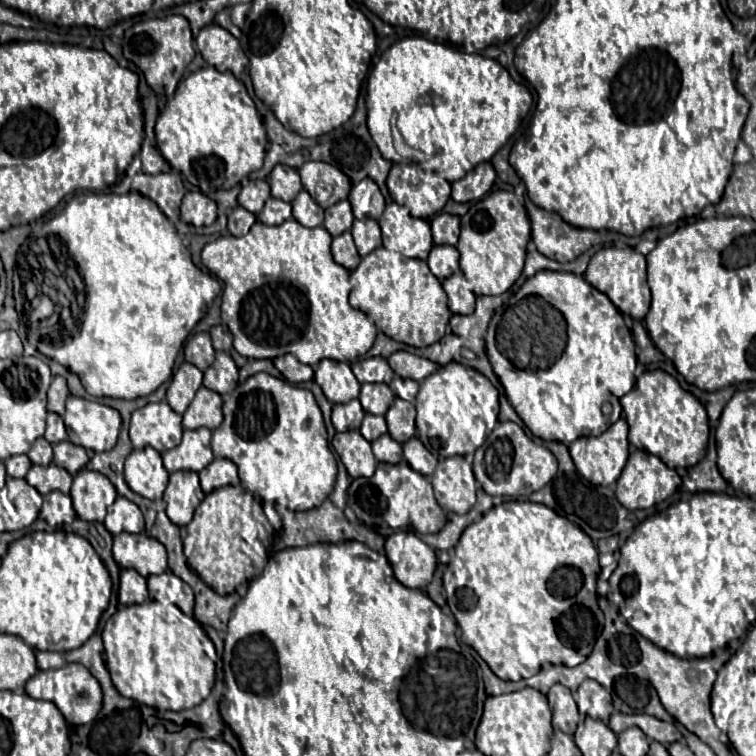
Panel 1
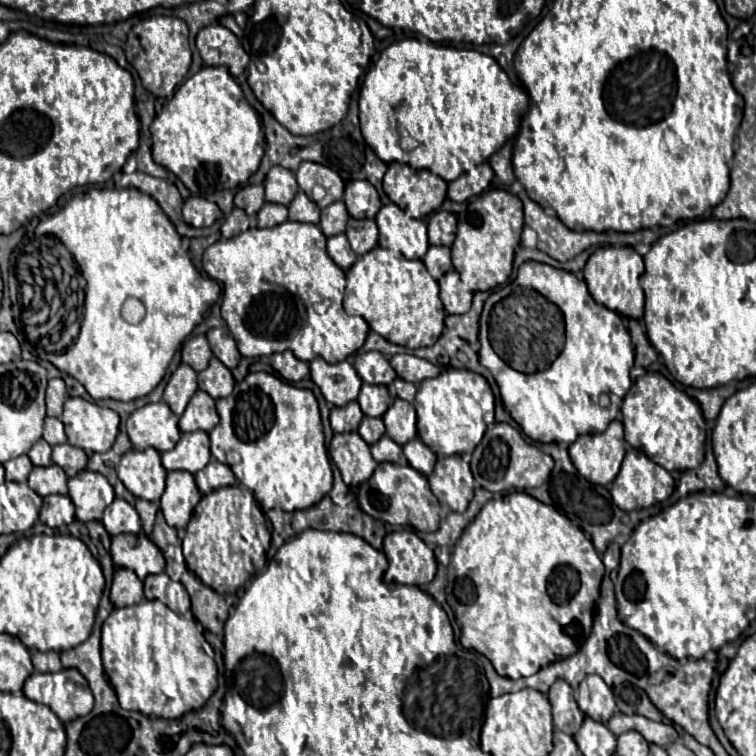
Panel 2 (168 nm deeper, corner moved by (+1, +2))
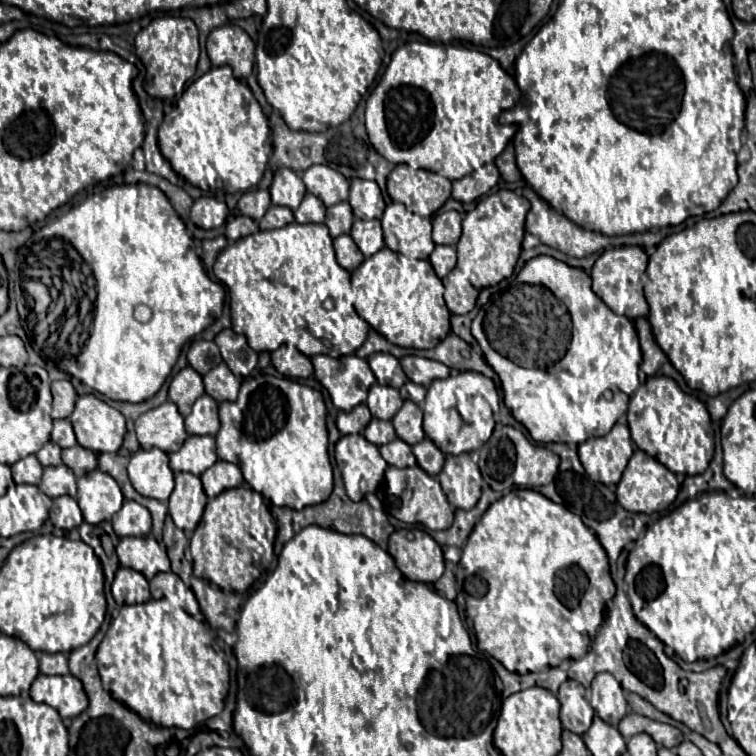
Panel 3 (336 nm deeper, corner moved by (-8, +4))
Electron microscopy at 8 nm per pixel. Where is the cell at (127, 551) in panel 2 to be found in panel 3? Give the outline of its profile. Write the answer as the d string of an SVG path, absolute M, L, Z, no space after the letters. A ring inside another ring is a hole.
M153 534L143 538L121 538L117 544L117 556L121 566L141 572L147 580L157 572L169 572L167 552L159 546Z

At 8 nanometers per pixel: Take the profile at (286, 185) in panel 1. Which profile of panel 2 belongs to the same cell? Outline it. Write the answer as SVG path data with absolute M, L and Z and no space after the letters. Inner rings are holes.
M272 166L264 180L264 188L266 188L268 202L288 206L298 192L298 182L292 170L282 168L282 166Z

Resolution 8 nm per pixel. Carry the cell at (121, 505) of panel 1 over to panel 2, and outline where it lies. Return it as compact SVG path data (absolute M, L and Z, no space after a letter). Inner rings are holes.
M116 498L114 504L110 504L110 508L106 508L102 524L110 536L124 534L124 532L138 534L142 530L142 522L140 522L136 508L122 498Z

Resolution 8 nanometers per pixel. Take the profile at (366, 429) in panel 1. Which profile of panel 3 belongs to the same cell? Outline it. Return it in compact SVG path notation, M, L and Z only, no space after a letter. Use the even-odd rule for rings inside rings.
M373 418L373 420L367 424L367 428L365 428L365 438L367 438L371 444L375 444L375 446L383 446L383 444L395 440L397 434L395 434L395 428L393 428L391 422Z

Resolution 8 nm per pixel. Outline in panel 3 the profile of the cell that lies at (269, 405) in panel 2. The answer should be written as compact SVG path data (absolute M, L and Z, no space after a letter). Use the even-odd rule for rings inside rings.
M253 376L241 384L235 402L219 404L221 428L217 432L217 456L225 462L233 462L241 468L245 482L259 492L271 506L287 506L301 510L325 502L333 490L333 468L327 452L327 426L325 404L319 390L293 382L289 378Z

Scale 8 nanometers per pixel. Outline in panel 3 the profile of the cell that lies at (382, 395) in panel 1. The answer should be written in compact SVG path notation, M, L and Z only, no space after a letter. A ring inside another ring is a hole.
M373 384L369 390L367 406L375 418L391 420L397 414L397 410L403 406L403 398L399 396L399 390L391 388L391 386Z

